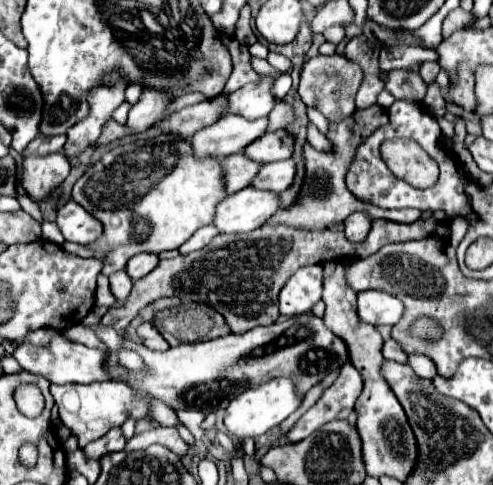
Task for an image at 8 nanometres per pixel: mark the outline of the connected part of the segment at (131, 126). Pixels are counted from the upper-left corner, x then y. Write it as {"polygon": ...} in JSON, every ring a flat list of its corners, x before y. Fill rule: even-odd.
{"polygon":[[144,88,138,104,132,106,132,110,128,114,126,128,136,134,148,130,162,116,162,112,166,110,168,104,170,104,170,98,166,98,166,94,152,90,152,88]]}

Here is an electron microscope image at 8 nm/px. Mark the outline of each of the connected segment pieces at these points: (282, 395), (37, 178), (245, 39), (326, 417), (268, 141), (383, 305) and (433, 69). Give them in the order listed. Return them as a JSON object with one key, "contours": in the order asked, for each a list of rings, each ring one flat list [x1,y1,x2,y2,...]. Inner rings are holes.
{"contours":[[[272,378,270,382,264,382,262,386,252,390,244,390,240,396,236,396,226,408,224,424,240,440,254,438,284,422,290,414,294,414,300,408,300,404,302,404,302,394,294,386,294,382,290,382,288,378]],[[54,152,46,156,26,156,22,186,32,200,44,200,64,182,68,172,70,172,70,164,62,152]],[[246,4,242,10,240,10,240,20,236,24,236,40,250,46,252,42,256,42,256,36,250,28,250,6]],[[342,366,338,378,324,388,318,402,294,424,294,428,286,434,290,442,300,442,314,434,324,422,332,422,338,418,340,410,354,408,354,402,362,394,362,374,352,366]],[[288,130,266,132,262,138,254,140,244,148,244,154,256,162,276,162,290,158,294,152,294,140]],[[366,290,358,294,358,316,362,322,380,326,380,324,398,324,404,314,404,306,398,298,380,292,380,290]],[[426,62,420,66,420,74,422,74,422,80,430,86,434,80,436,80,436,74,440,72,440,64,438,62]]]}

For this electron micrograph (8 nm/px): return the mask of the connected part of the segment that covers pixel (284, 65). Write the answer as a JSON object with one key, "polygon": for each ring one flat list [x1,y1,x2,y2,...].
{"polygon":[[269,52,266,60,282,73,286,73,292,65,287,57,276,52]]}

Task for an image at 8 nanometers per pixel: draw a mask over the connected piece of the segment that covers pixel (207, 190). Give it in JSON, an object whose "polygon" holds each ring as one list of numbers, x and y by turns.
{"polygon":[[148,130,134,140,106,152,94,166,84,172,82,178,76,180,72,188,72,200,90,210,104,224,104,234,98,242,88,246,65,241,62,248,82,258,102,258,102,274,110,276,112,272,124,270,126,262,140,252,158,254,164,250,180,248,200,226,214,222,214,210,222,198,226,198,226,178,218,158,196,158,190,140,168,132,154,134,154,130]]}

